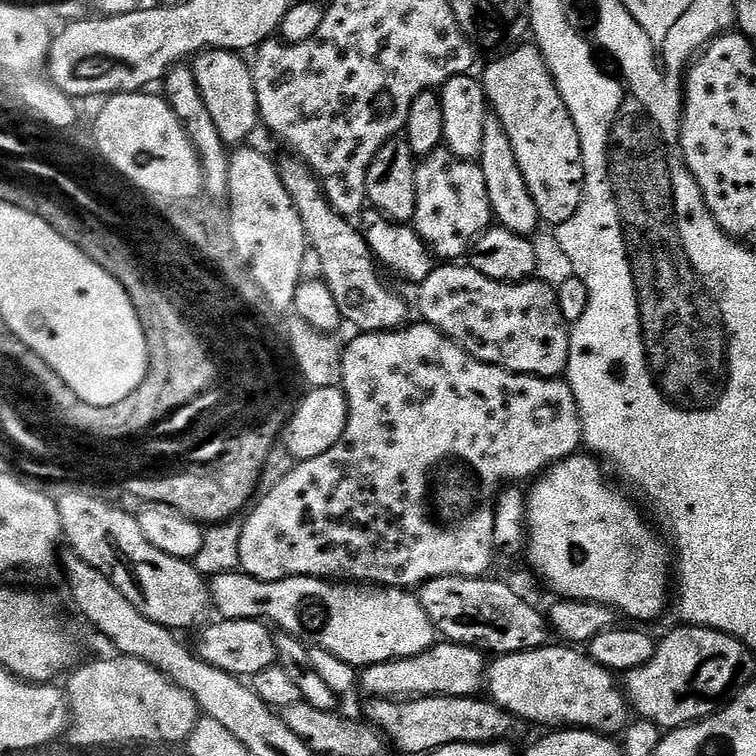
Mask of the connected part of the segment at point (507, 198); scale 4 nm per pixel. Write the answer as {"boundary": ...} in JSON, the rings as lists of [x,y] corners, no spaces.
{"boundary":[[[489,114],[484,119],[482,150],[478,163],[486,178],[486,194],[490,194],[490,206],[495,223],[520,236],[531,237],[532,231],[542,224],[538,206],[534,206],[534,198],[526,186],[526,178],[522,178],[522,170],[518,170],[518,158],[514,158],[514,146],[510,146],[510,136],[506,134],[502,122],[495,114]]]}

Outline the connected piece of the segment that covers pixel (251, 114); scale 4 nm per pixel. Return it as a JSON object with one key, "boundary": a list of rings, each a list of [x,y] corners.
{"boundary":[[[210,48],[199,53],[190,64],[202,101],[214,120],[221,140],[228,146],[245,143],[256,124],[258,128],[261,123],[252,70],[249,61],[244,59],[239,52],[230,52],[226,48]]]}

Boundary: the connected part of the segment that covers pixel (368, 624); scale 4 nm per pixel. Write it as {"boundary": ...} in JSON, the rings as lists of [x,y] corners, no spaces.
{"boundary":[[[237,570],[211,577],[210,604],[215,611],[217,608],[221,612],[219,615],[223,619],[265,621],[279,631],[298,637],[311,647],[330,650],[330,654],[338,654],[342,662],[350,662],[358,670],[378,662],[417,656],[427,648],[431,648],[438,640],[437,627],[432,624],[426,610],[411,591],[385,588],[378,584],[333,582],[320,580],[316,576],[291,576],[278,582],[266,582]]]}

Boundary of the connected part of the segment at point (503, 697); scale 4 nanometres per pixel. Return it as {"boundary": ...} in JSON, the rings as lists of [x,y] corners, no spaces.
{"boundary":[[[545,646],[528,652],[497,655],[486,668],[486,692],[492,703],[509,712],[517,721],[529,720],[532,724],[552,724],[548,726],[571,726],[601,734],[620,734],[626,727],[624,708],[626,696],[617,677],[594,662],[576,646]]]}

